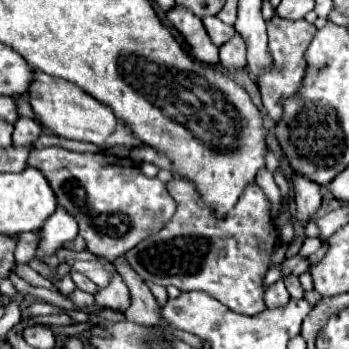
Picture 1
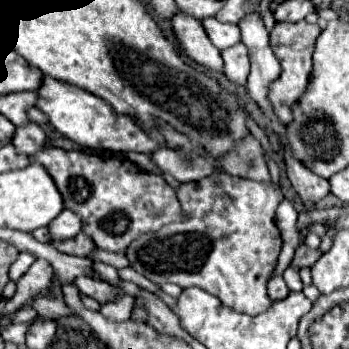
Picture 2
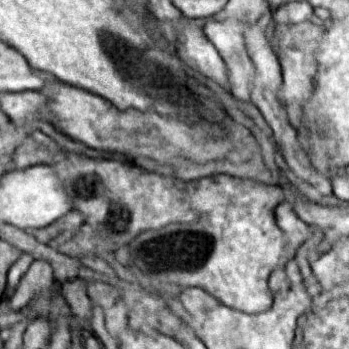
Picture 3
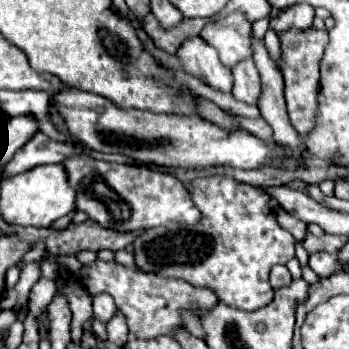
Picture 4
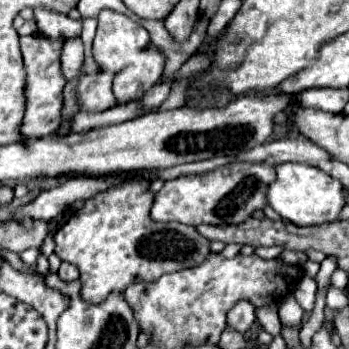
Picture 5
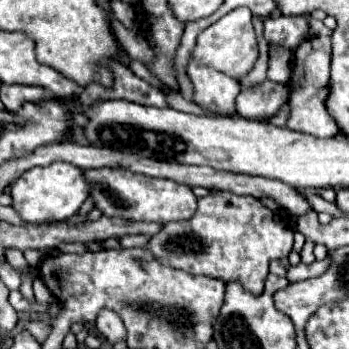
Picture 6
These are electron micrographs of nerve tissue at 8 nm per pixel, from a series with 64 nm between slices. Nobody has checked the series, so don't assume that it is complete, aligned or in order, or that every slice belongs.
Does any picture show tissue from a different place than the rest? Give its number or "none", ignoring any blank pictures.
none

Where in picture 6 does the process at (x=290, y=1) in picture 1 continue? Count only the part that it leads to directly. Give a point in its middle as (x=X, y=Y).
(x=281, y=32)

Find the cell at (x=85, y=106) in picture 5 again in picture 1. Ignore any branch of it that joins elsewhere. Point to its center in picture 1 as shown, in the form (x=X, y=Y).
(x=233, y=57)

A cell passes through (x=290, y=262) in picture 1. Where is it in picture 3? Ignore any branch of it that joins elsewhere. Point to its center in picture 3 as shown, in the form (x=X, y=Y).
(x=311, y=250)

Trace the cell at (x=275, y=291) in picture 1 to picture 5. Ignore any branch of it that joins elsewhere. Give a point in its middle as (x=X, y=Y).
(x=68, y=273)

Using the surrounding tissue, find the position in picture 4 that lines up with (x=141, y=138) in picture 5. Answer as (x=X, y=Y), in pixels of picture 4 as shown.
(x=207, y=138)

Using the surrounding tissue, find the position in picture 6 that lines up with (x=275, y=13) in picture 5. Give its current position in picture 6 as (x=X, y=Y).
(x=73, y=13)

